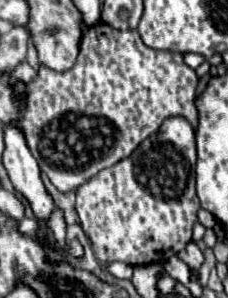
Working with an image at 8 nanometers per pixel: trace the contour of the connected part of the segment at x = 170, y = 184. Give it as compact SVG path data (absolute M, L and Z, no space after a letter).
M167 117L167 121L163 121L163 125L159 127L157 133L153 133L151 137L147 137L133 153L131 157L115 163L109 169L103 169L101 173L97 173L95 177L91 177L85 185L87 187L79 187L77 189L77 213L81 219L81 227L85 231L85 235L89 237L91 245L93 245L93 253L101 263L111 263L111 261L123 261L127 265L147 265L147 263L165 263L171 255L177 255L189 241L191 241L191 233L193 233L193 225L197 221L197 211L199 211L199 199L195 193L195 161L197 161L197 151L195 151L195 129L189 125L189 121L185 117Z

